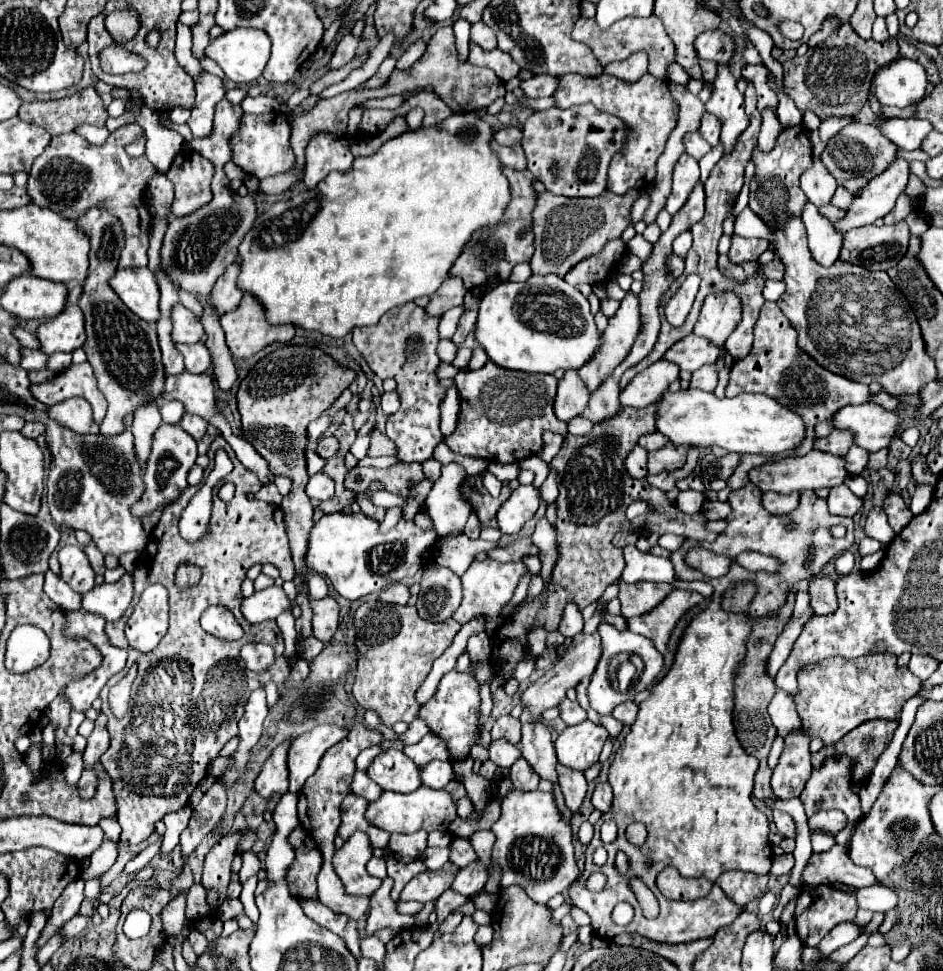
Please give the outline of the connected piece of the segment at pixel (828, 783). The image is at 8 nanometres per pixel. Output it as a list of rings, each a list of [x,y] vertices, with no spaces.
[[[841,757],[837,761],[825,761],[821,769],[813,769],[807,781],[801,801],[807,817],[817,811],[837,809],[847,815],[849,821],[856,822],[862,816],[859,795],[851,790],[851,769],[854,761]]]

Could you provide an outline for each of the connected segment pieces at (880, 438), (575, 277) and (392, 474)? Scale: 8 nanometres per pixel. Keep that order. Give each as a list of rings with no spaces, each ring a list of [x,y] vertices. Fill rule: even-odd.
[[[861,403],[839,409],[831,417],[831,423],[839,431],[849,431],[855,445],[867,451],[879,451],[889,447],[897,433],[899,419],[891,411],[883,411],[879,405]]]
[[[621,239],[609,241],[597,255],[587,257],[585,261],[577,263],[563,279],[565,279],[569,285],[607,281],[607,277],[611,275],[613,267],[615,267],[617,261],[621,259],[621,255],[625,255],[625,243],[623,243]]]
[[[400,462],[399,465],[389,467],[389,469],[373,469],[373,467],[361,467],[361,465],[357,465],[357,467],[353,467],[347,473],[345,487],[347,489],[367,489],[371,483],[379,481],[387,491],[397,493],[401,497],[407,497],[409,495],[409,477],[413,481],[425,478],[420,463]],[[357,475],[363,477],[363,483],[355,483],[353,481],[353,477],[357,477]]]

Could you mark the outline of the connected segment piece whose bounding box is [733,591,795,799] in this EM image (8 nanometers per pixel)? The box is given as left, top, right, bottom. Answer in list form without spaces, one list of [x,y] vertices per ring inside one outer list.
[[[795,591],[789,593],[787,605],[785,609],[781,609],[781,617],[773,617],[773,619],[765,619],[759,621],[753,627],[753,637],[749,637],[749,645],[747,645],[747,657],[743,661],[743,667],[735,679],[735,711],[733,711],[733,723],[737,729],[737,739],[741,741],[741,747],[751,753],[753,757],[759,759],[759,769],[755,773],[755,787],[753,787],[753,797],[755,799],[763,799],[763,797],[773,797],[769,779],[771,779],[771,769],[767,765],[767,755],[771,749],[771,743],[775,739],[775,727],[771,723],[771,717],[767,713],[767,705],[775,695],[775,685],[773,679],[769,677],[765,665],[769,659],[769,653],[773,651],[773,645],[777,641],[777,637],[781,635],[783,627],[787,625],[787,621],[793,615],[793,605],[795,605]]]

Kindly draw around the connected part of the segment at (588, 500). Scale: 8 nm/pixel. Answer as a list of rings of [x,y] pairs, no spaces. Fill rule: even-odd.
[[[649,405],[645,409],[623,407],[623,411],[619,415],[615,415],[613,419],[595,425],[591,435],[577,437],[577,439],[573,439],[573,435],[567,435],[565,445],[561,447],[557,457],[553,457],[551,465],[559,471],[559,475],[557,475],[559,497],[557,497],[557,523],[555,523],[559,557],[553,567],[553,583],[551,583],[549,591],[537,599],[537,601],[545,601],[545,613],[547,613],[545,623],[549,625],[549,631],[551,631],[551,627],[557,629],[557,623],[561,621],[561,615],[563,615],[563,609],[567,603],[577,603],[579,611],[583,611],[589,603],[597,601],[597,597],[601,595],[601,589],[605,589],[607,585],[615,583],[621,577],[625,565],[623,565],[623,559],[619,559],[619,557],[623,553],[621,553],[621,549],[613,549],[611,539],[617,531],[629,529],[629,521],[625,519],[625,509],[633,501],[645,501],[649,507],[659,507],[657,495],[661,495],[661,493],[657,493],[657,489],[651,487],[647,483],[647,479],[629,477],[629,473],[623,467],[623,461],[625,461],[627,453],[635,447],[637,439],[641,435],[653,433],[653,431],[655,431],[653,405]]]

